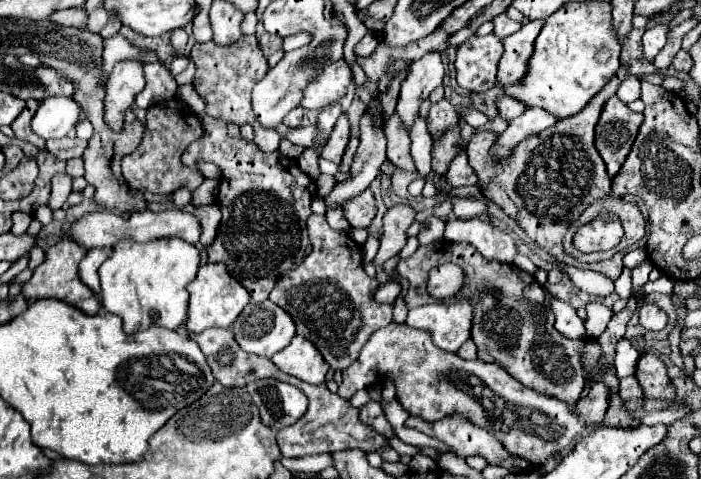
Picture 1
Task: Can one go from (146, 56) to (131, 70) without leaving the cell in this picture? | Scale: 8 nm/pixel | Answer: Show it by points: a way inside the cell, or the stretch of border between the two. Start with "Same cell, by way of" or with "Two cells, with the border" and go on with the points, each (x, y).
Two cells, with the border (106, 76), (109, 76), (111, 74), (111, 71), (114, 69), (114, 66), (123, 59), (137, 59), (137, 61), (143, 63)

